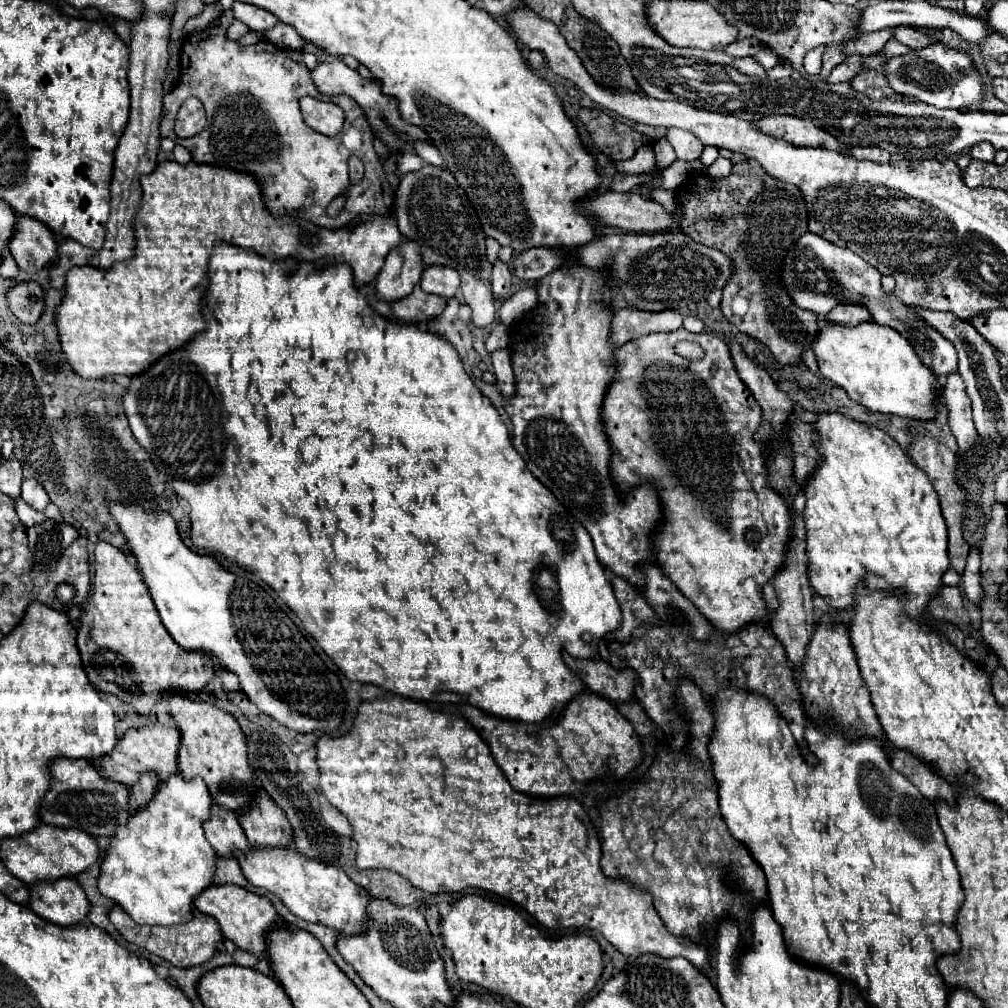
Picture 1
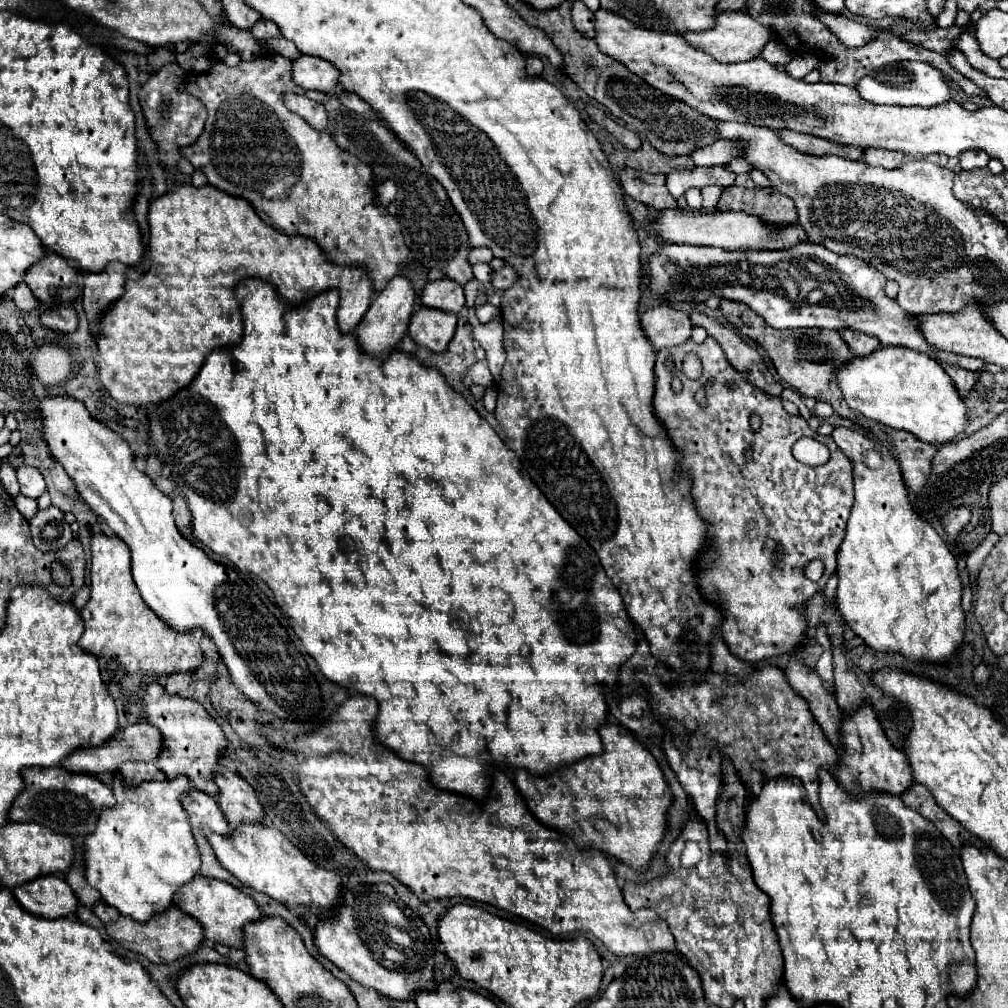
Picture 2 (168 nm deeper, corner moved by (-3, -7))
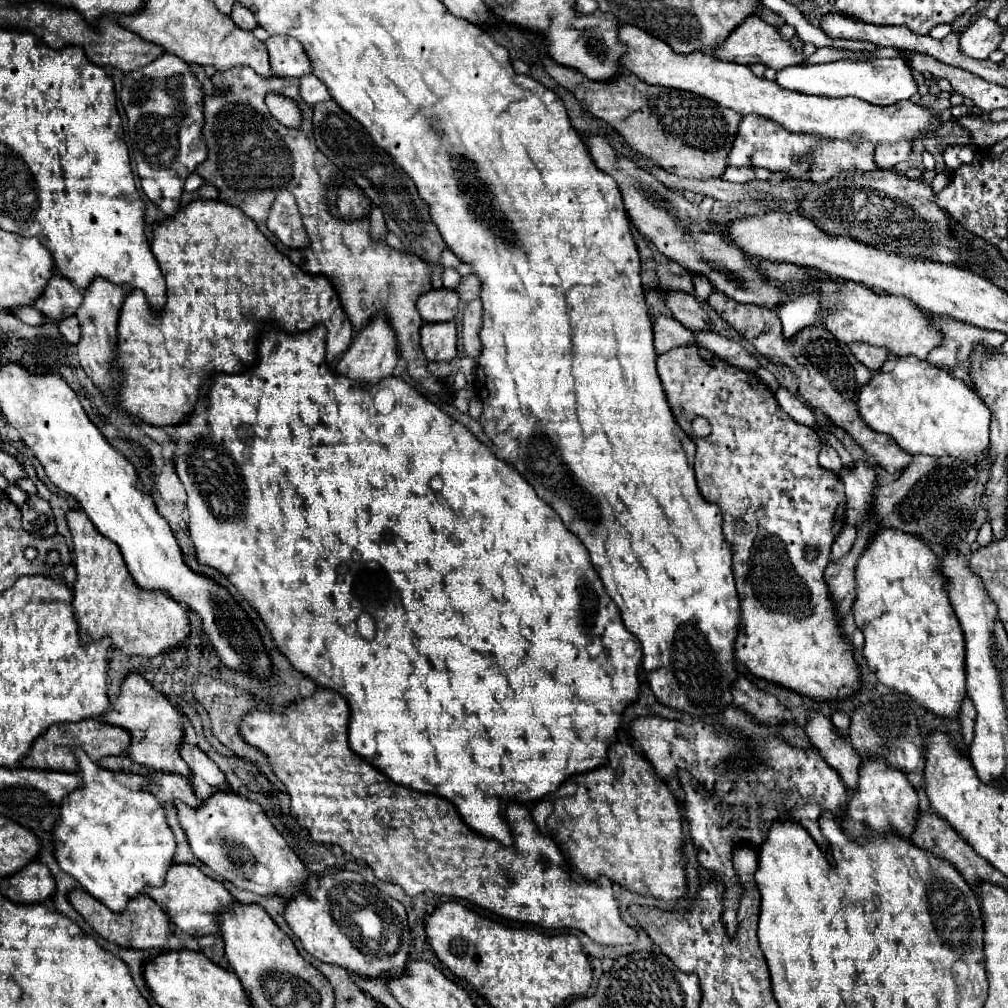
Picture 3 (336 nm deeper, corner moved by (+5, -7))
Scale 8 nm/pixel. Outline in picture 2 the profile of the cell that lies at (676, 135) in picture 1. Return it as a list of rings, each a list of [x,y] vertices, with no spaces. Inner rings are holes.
[[[715,141],[713,145],[695,149],[693,153],[689,153],[689,159],[695,165],[701,167],[711,167],[711,165],[725,165],[731,159],[735,159],[741,151],[741,145],[731,143],[731,141]]]

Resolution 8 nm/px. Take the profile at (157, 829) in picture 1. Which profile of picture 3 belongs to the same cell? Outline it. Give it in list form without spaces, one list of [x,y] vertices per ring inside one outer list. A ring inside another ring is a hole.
[[[75,749],[75,759],[81,787],[61,801],[61,817],[51,831],[53,855],[59,867],[87,893],[109,909],[121,911],[129,897],[145,891],[147,885],[163,883],[169,865],[173,865],[175,837],[159,801],[141,789],[141,775],[101,769],[83,749]]]

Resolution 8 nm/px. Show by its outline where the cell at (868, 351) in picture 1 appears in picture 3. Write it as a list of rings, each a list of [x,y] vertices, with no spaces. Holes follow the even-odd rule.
[[[917,357],[900,358],[897,368],[901,375],[893,371],[893,361],[887,361],[861,389],[859,411],[865,423],[879,433],[891,435],[911,455],[955,457],[979,469],[991,467],[989,459],[983,461],[983,457],[989,457],[991,411],[981,397],[947,369],[929,365]]]

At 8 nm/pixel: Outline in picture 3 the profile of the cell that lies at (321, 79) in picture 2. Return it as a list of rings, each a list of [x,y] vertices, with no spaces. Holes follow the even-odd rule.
[[[273,35],[265,41],[269,49],[271,69],[277,77],[301,77],[311,73],[309,59],[303,51],[303,45],[289,35]]]

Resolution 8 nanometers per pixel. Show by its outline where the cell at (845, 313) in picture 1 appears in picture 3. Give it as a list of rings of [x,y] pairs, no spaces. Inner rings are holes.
[[[851,343],[849,349],[857,357],[857,361],[863,363],[873,373],[877,373],[881,369],[881,365],[885,363],[885,359],[889,357],[889,349],[873,347],[873,345],[867,345],[867,343]]]

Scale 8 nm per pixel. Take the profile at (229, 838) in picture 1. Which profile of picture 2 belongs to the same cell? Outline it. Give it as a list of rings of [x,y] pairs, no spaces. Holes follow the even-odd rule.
[[[193,789],[193,793],[189,793],[189,797],[185,797],[185,809],[189,813],[189,821],[193,827],[213,829],[215,833],[219,833],[223,837],[227,837],[231,833],[231,827],[213,797]]]

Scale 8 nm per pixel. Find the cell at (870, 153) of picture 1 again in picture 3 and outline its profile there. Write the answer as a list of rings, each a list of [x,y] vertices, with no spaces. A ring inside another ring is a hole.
[[[899,141],[899,143],[893,143],[893,145],[877,145],[875,161],[881,169],[891,169],[891,167],[907,161],[909,153],[911,153],[909,141]]]

